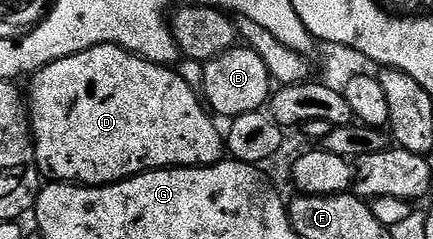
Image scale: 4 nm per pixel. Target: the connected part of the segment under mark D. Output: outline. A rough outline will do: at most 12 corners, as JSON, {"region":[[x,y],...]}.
{"region":[[100,44],[33,75],[43,179],[214,166],[177,69]]}

